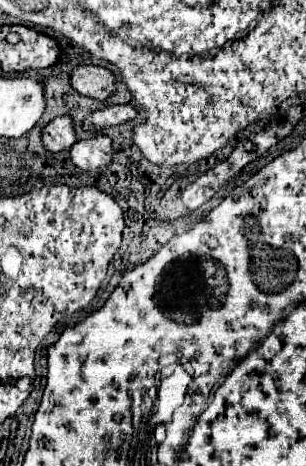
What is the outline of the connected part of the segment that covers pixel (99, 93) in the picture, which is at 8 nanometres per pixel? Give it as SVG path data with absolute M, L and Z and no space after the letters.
M78 65L70 73L70 85L80 95L104 101L114 91L114 75L100 65Z

